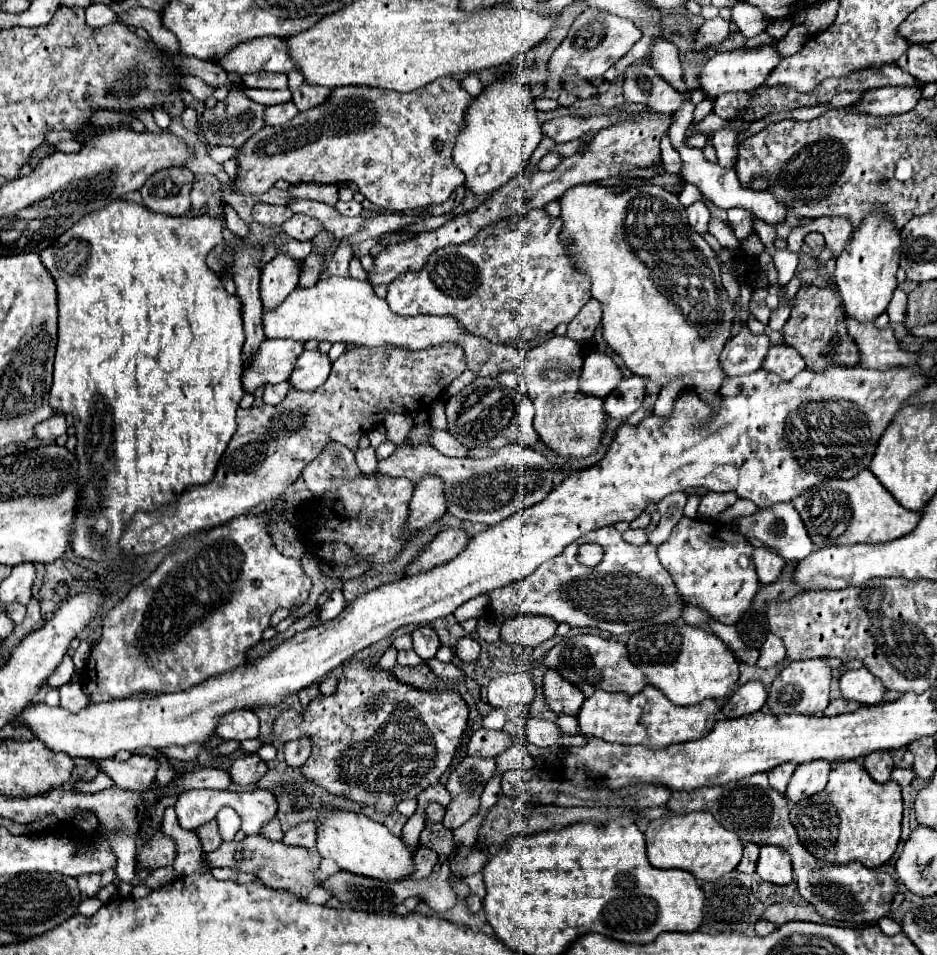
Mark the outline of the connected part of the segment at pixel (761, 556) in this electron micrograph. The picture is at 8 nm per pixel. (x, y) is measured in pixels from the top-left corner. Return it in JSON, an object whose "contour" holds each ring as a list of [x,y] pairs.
{"contour":[[[760,547],[760,549],[754,549],[752,553],[752,563],[756,565],[756,573],[758,573],[758,579],[762,585],[768,585],[772,581],[778,579],[782,567],[784,567],[784,559],[780,559],[780,555],[774,555],[770,553],[768,549]]]}

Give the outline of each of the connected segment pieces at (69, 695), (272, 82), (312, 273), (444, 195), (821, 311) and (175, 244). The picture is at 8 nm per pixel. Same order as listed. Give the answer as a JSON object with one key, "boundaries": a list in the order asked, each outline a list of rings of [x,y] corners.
{"boundaries":[[[[68,681],[58,691],[60,691],[60,707],[66,711],[80,711],[88,705],[88,691],[82,681]]],[[[252,73],[244,75],[242,83],[250,89],[286,89],[288,77],[286,73]]],[[[312,251],[306,259],[304,259],[304,273],[300,275],[300,287],[312,287],[322,273],[322,265],[324,265],[324,253],[320,251]]],[[[442,77],[440,81],[432,81],[422,89],[410,91],[410,93],[398,93],[398,91],[388,91],[388,89],[374,89],[374,87],[338,87],[332,91],[332,95],[328,97],[326,103],[298,113],[292,121],[280,125],[280,127],[264,127],[260,129],[256,135],[252,135],[240,149],[240,153],[236,155],[236,163],[238,163],[238,173],[230,179],[230,189],[240,193],[240,195],[262,195],[266,193],[270,187],[274,187],[274,183],[278,179],[284,179],[292,185],[298,183],[356,183],[358,191],[374,205],[384,207],[388,211],[396,211],[396,213],[414,213],[416,209],[422,209],[426,205],[436,205],[436,203],[444,203],[452,191],[460,185],[464,185],[464,173],[454,165],[452,161],[452,149],[456,143],[456,133],[460,131],[462,123],[464,123],[464,113],[470,105],[472,97],[462,89],[460,81],[452,79],[452,77]]],[[[802,287],[792,305],[790,319],[782,327],[784,343],[794,347],[806,361],[806,369],[824,371],[828,367],[856,367],[860,365],[860,351],[854,339],[846,331],[842,305],[834,289],[830,287]]],[[[114,199],[102,211],[90,213],[82,217],[72,229],[68,229],[60,239],[40,253],[42,263],[50,271],[58,287],[58,347],[54,361],[54,383],[50,389],[50,405],[56,413],[68,413],[74,417],[76,427],[76,459],[78,459],[78,485],[82,489],[78,503],[78,517],[74,525],[72,551],[88,561],[94,561],[98,567],[112,571],[120,565],[120,551],[116,551],[116,543],[120,543],[120,531],[124,523],[136,515],[136,511],[154,511],[156,507],[164,507],[164,503],[172,503],[180,491],[186,491],[194,485],[204,485],[212,481],[216,473],[216,465],[226,451],[230,437],[236,431],[236,409],[244,395],[240,375],[242,375],[242,347],[244,347],[244,329],[242,329],[242,307],[236,295],[228,295],[222,287],[222,281],[208,271],[206,255],[208,251],[222,241],[222,231],[226,221],[222,217],[202,215],[194,219],[186,216],[168,217],[162,213],[152,213],[146,207],[136,203]]]]}

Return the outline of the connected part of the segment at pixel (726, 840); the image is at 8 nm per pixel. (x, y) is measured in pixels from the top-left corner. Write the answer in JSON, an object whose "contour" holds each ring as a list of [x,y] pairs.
{"contour":[[[708,813],[688,815],[664,815],[650,821],[646,829],[646,851],[648,861],[656,869],[684,869],[702,881],[716,881],[722,875],[736,869],[742,859],[742,843],[736,833],[720,827]]]}

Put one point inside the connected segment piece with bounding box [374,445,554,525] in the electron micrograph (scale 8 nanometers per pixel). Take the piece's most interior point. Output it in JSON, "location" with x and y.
{"location":[489,490]}

